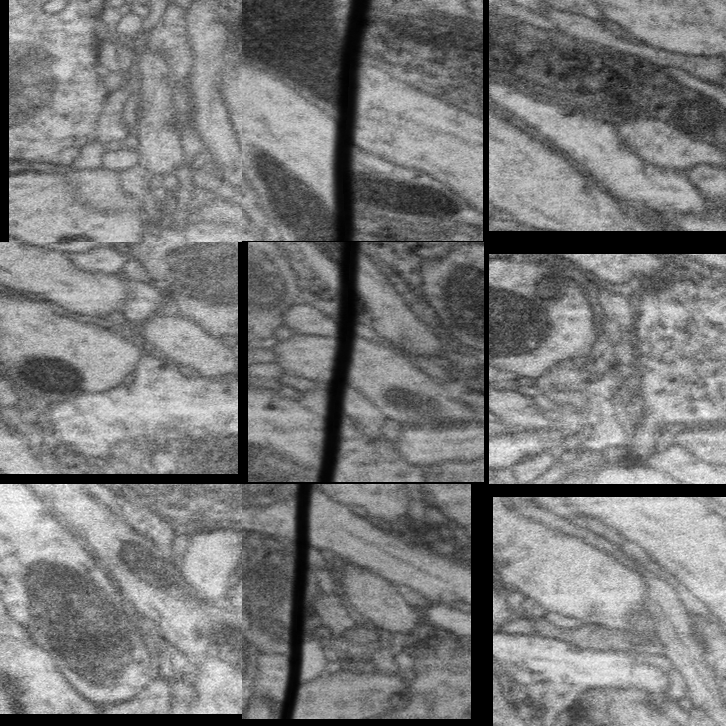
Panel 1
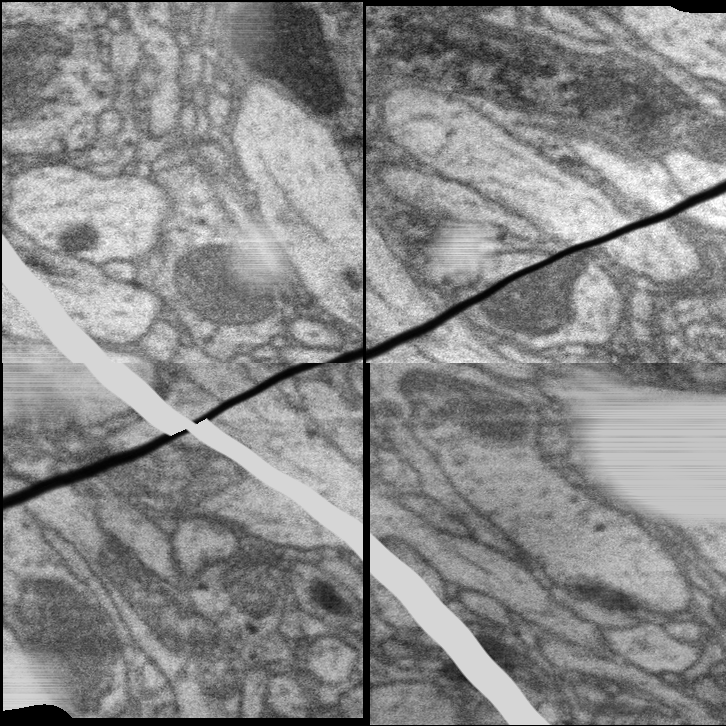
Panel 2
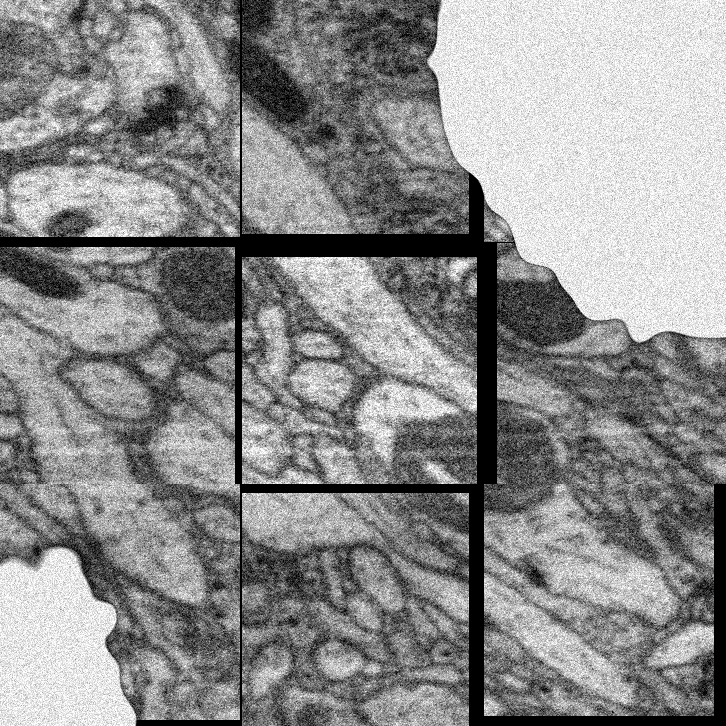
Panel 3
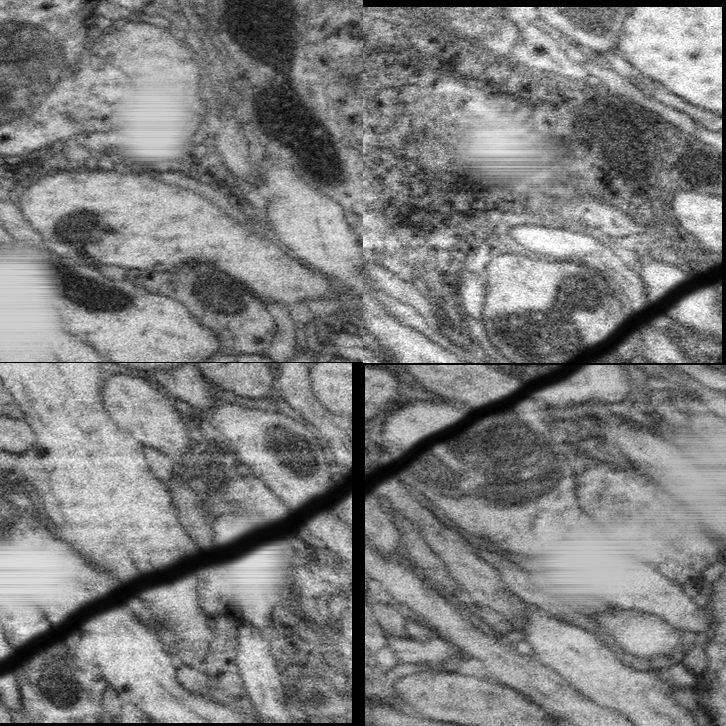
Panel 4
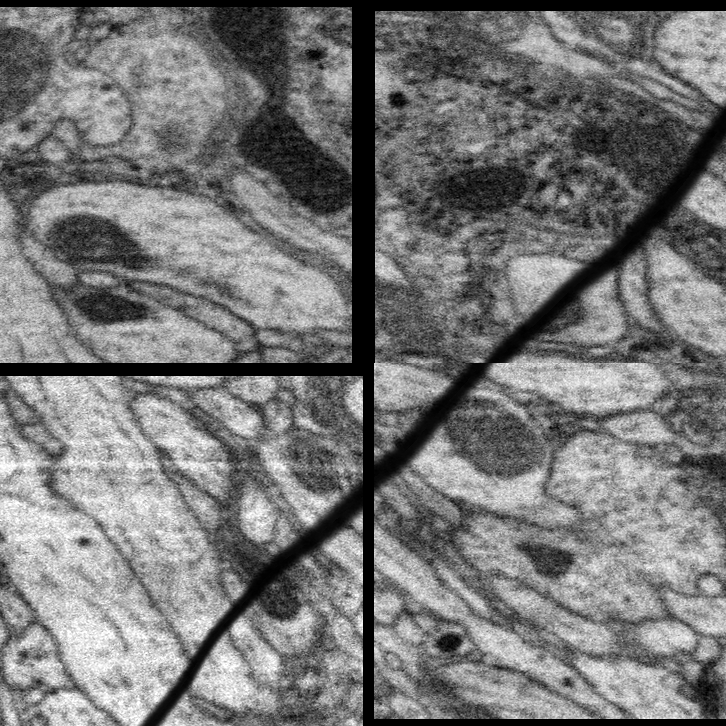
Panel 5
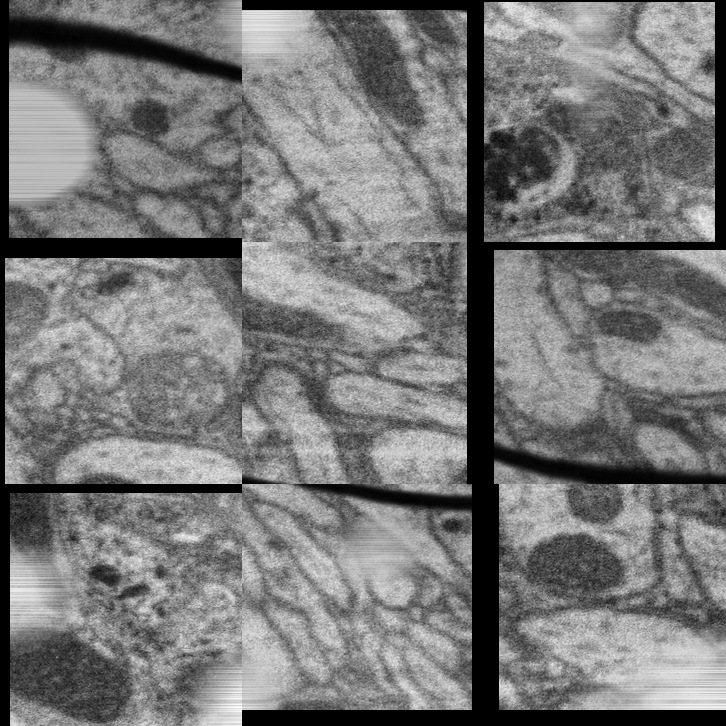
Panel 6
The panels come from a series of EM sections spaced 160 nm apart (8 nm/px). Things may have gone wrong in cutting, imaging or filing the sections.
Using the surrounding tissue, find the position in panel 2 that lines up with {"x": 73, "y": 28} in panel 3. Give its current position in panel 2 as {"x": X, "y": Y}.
{"x": 93, "y": 25}

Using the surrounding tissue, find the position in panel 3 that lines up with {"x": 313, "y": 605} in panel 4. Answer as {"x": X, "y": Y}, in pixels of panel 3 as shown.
{"x": 318, "y": 633}

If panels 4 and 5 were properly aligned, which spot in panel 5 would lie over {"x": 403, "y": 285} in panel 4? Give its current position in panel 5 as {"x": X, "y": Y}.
{"x": 424, "y": 288}

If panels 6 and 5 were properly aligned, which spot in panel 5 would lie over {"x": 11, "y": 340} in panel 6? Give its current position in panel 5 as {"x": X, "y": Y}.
{"x": 0, "y": 88}

